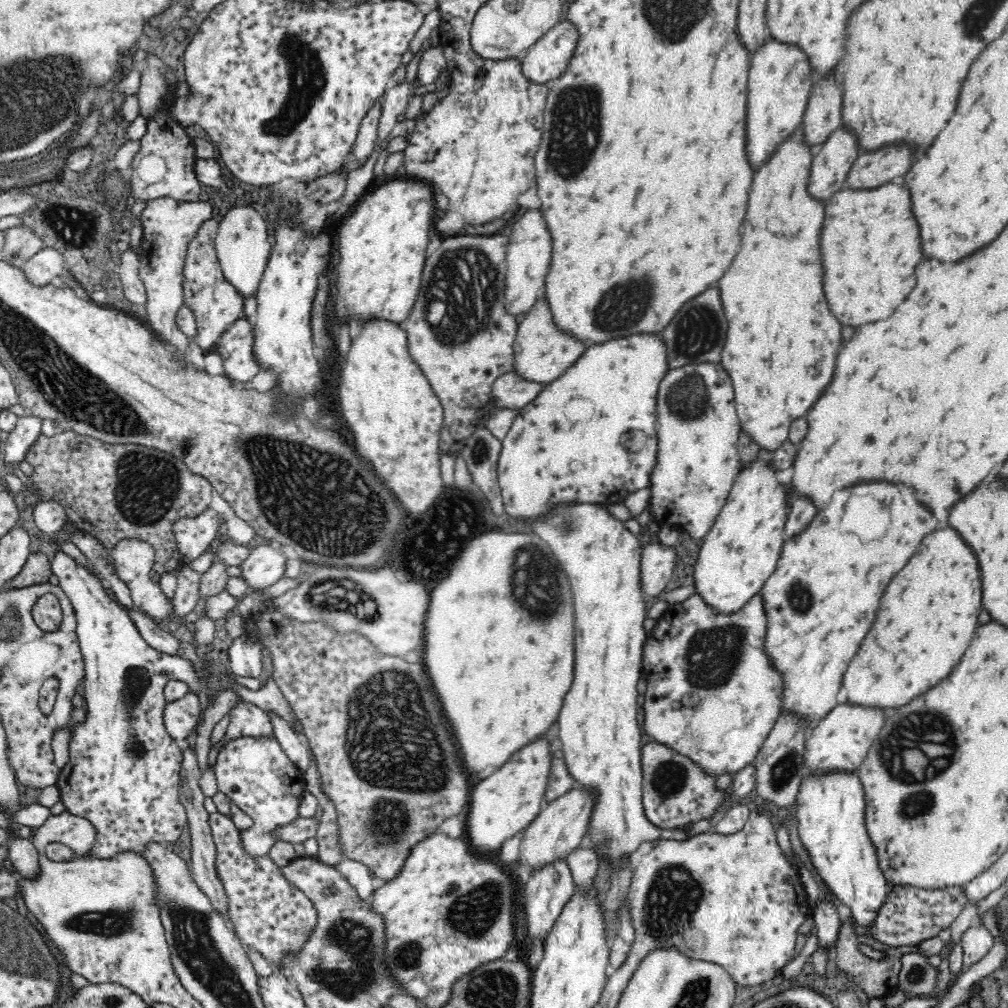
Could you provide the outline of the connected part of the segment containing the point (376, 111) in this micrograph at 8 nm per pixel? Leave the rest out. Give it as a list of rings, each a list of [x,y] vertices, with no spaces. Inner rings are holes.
[[[381,99],[376,100],[360,123],[360,128],[351,148],[354,166],[365,164],[368,157],[375,151],[378,138],[378,123],[381,115]]]

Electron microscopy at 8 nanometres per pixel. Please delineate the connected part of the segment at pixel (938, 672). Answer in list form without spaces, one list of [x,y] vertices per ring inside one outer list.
[[[952,528],[936,530],[934,534],[926,536],[906,568],[902,568],[902,572],[898,572],[898,576],[894,576],[894,580],[888,584],[876,622],[843,674],[846,703],[890,711],[909,704],[912,698],[934,688],[940,678],[946,678],[954,670],[968,648],[978,628],[978,616],[982,610],[980,598],[980,567],[973,549],[968,548]]]

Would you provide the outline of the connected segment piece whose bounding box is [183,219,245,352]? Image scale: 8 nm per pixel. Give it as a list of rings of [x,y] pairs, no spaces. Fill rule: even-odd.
[[[205,220],[186,250],[186,262],[183,267],[185,305],[190,307],[196,319],[196,334],[192,339],[195,345],[205,352],[217,344],[220,335],[226,332],[234,321],[244,316],[245,298],[224,276],[218,261],[215,246],[218,229],[217,220]]]

